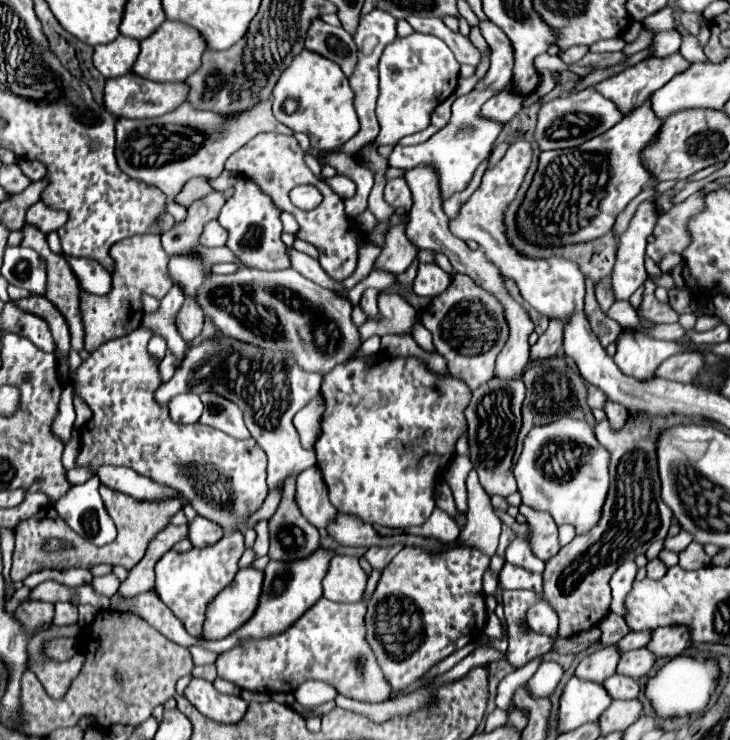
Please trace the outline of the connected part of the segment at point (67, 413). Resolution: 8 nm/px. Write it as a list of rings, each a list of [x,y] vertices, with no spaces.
[[[68,382],[63,386],[62,398],[60,398],[60,404],[58,404],[58,406],[60,406],[60,408],[58,408],[58,416],[56,416],[54,424],[52,424],[54,434],[56,434],[64,444],[68,442],[70,430],[72,430],[72,426],[74,426],[73,397],[74,387]]]

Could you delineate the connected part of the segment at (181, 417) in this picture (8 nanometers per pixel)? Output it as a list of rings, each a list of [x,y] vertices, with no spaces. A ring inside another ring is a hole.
[[[186,392],[186,394],[174,396],[168,404],[168,410],[170,410],[170,418],[174,422],[192,424],[192,422],[198,422],[198,418],[202,414],[202,402],[196,394]]]

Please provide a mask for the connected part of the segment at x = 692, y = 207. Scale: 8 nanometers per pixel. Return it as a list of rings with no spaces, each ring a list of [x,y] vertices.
[[[696,192],[659,217],[653,230],[656,240],[648,244],[648,256],[656,264],[666,254],[682,254],[690,246],[692,236],[688,232],[688,222],[704,210],[704,196],[706,192]]]

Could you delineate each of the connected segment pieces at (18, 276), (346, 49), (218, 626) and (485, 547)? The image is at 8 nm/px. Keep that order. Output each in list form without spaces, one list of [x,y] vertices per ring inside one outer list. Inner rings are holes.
[[[24,246],[6,248],[2,276],[8,280],[8,284],[26,288],[28,292],[40,296],[44,296],[44,290],[48,286],[48,272],[44,258],[40,258],[40,254],[34,252],[32,248]]]
[[[314,18],[306,36],[306,48],[340,64],[346,76],[352,74],[356,64],[356,44],[346,30],[326,24],[322,18]]]
[[[254,568],[238,570],[236,578],[208,604],[200,640],[220,640],[240,628],[256,610],[262,572]]]
[[[476,470],[468,474],[466,486],[468,486],[468,522],[458,538],[472,540],[474,548],[480,548],[488,556],[494,556],[502,520],[496,516],[494,506],[484,488],[480,488]]]

